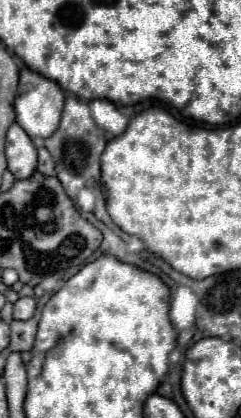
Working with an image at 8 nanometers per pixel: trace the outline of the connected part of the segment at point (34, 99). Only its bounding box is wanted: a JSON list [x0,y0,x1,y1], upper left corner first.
[16,69,64,137]

